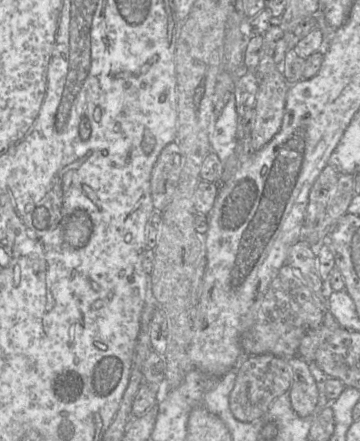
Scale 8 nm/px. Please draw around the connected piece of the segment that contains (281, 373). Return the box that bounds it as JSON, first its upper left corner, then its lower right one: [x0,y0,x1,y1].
[229,354,293,422]

